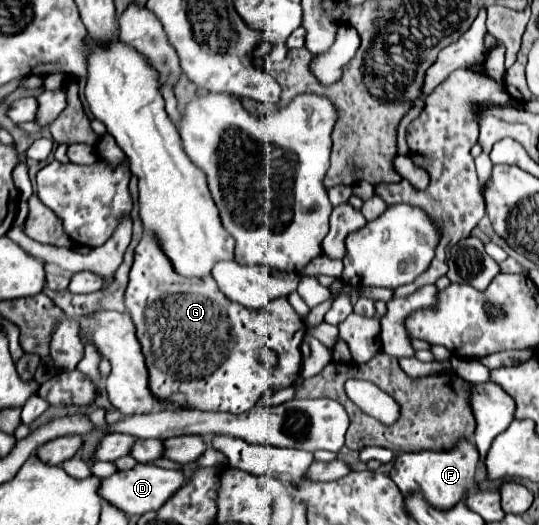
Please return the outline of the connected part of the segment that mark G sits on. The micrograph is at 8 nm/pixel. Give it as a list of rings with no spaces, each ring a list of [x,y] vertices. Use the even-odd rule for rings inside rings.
[[[143,234],[143,240],[135,248],[135,262],[131,266],[129,286],[125,292],[125,306],[137,328],[137,340],[141,344],[149,372],[149,390],[155,398],[165,400],[175,408],[241,414],[251,410],[265,392],[287,388],[299,376],[299,346],[303,342],[307,326],[303,326],[301,318],[287,298],[273,300],[267,308],[255,312],[249,308],[239,308],[239,304],[231,304],[231,300],[219,292],[211,276],[179,276],[171,268],[167,256],[163,256],[159,250],[159,244],[155,244],[155,240],[147,234]],[[265,346],[279,354],[279,364],[275,368],[265,368],[259,364],[259,352]]]

